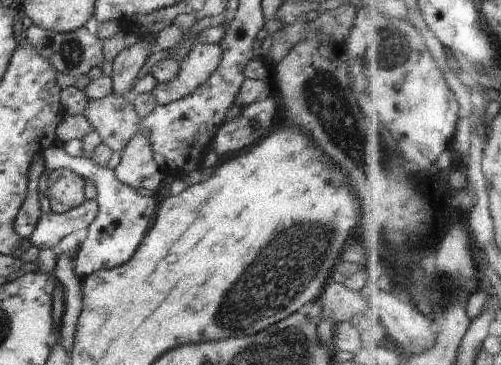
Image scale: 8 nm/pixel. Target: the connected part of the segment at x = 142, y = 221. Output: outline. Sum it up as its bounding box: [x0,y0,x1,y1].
[42,145,157,282]

